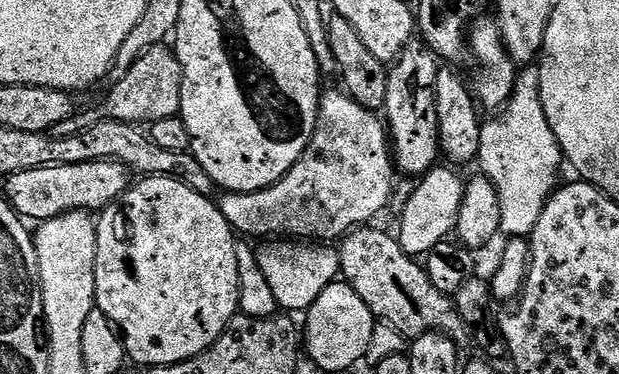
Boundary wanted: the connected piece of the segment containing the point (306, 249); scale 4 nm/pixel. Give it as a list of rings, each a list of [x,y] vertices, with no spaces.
[[[270,238],[259,244],[262,245],[256,250],[258,270],[268,280],[279,309],[287,313],[305,313],[327,286],[339,279],[341,258],[337,247],[322,242],[299,242],[294,238]]]

